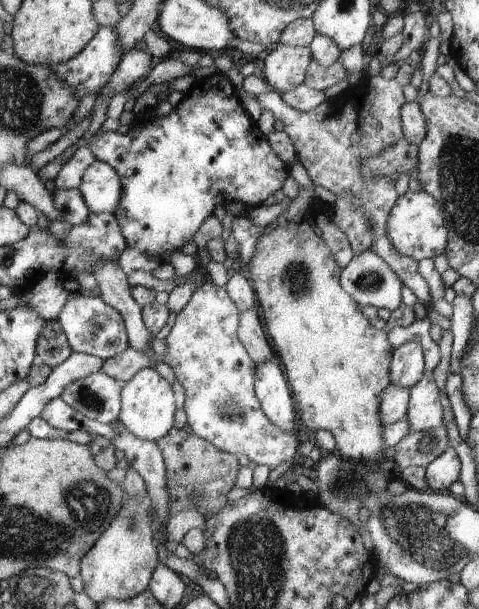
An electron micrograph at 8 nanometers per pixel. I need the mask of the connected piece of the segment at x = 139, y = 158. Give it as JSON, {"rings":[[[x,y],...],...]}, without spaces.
{"rings":[[[218,71],[207,78],[195,80],[193,86],[184,94],[180,103],[172,108],[172,112],[168,116],[159,117],[151,111],[149,114],[143,114],[139,121],[137,120],[133,123],[133,130],[126,135],[122,135],[118,131],[101,132],[99,130],[86,142],[85,145],[96,156],[96,160],[110,164],[121,177],[122,199],[114,215],[118,219],[118,225],[122,229],[122,235],[126,239],[127,247],[139,249],[139,252],[150,256],[152,259],[157,259],[159,262],[163,262],[163,257],[175,251],[181,251],[181,248],[187,242],[193,240],[193,236],[199,230],[199,226],[203,224],[203,220],[213,214],[215,206],[219,206],[219,204],[226,206],[231,202],[241,202],[245,207],[261,205],[261,202],[265,202],[265,198],[269,198],[273,192],[277,192],[284,185],[289,172],[287,172],[285,164],[281,162],[281,158],[277,158],[277,154],[271,150],[267,138],[257,128],[257,122],[245,112],[238,97],[238,88],[239,85],[235,76]]]}

